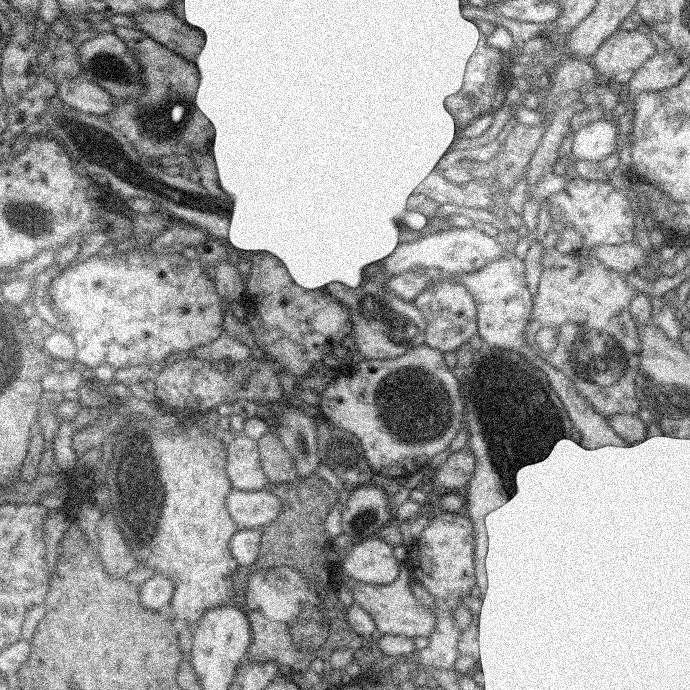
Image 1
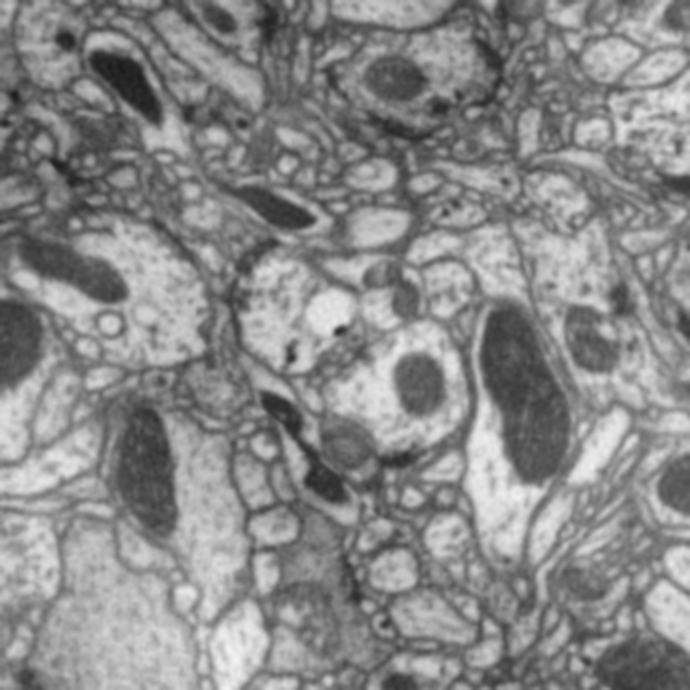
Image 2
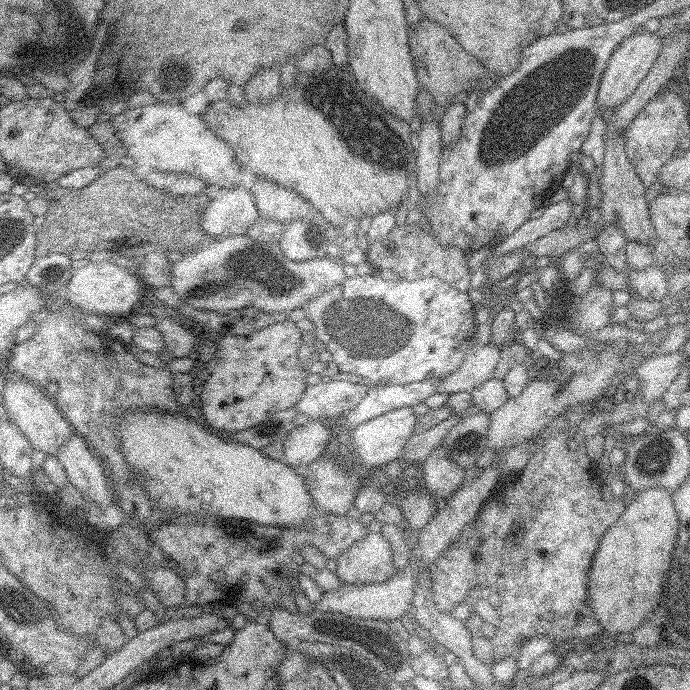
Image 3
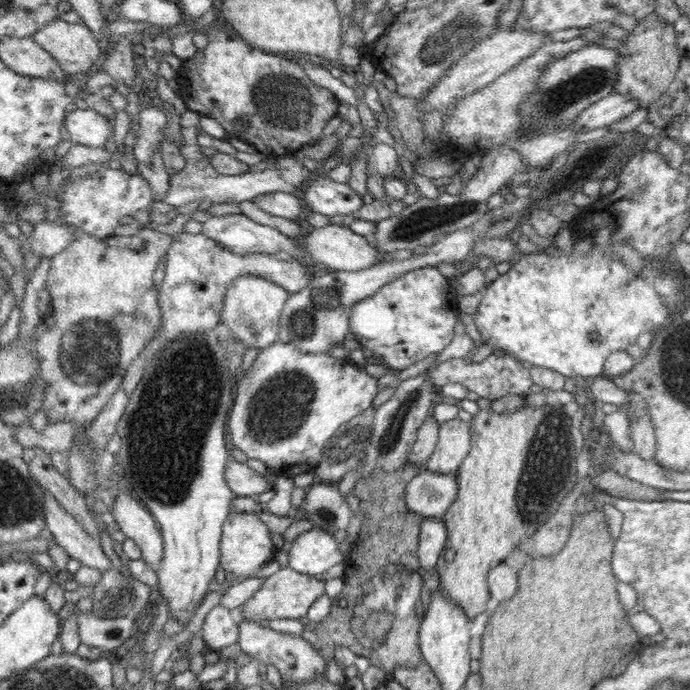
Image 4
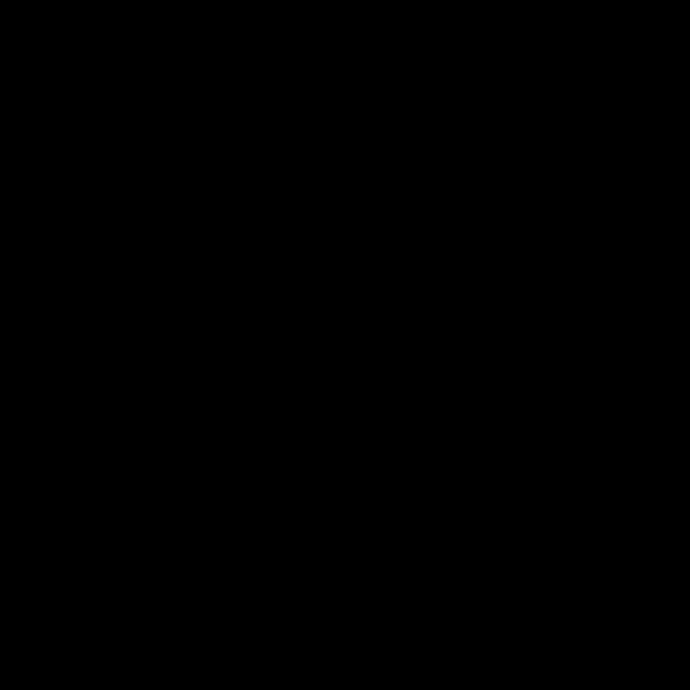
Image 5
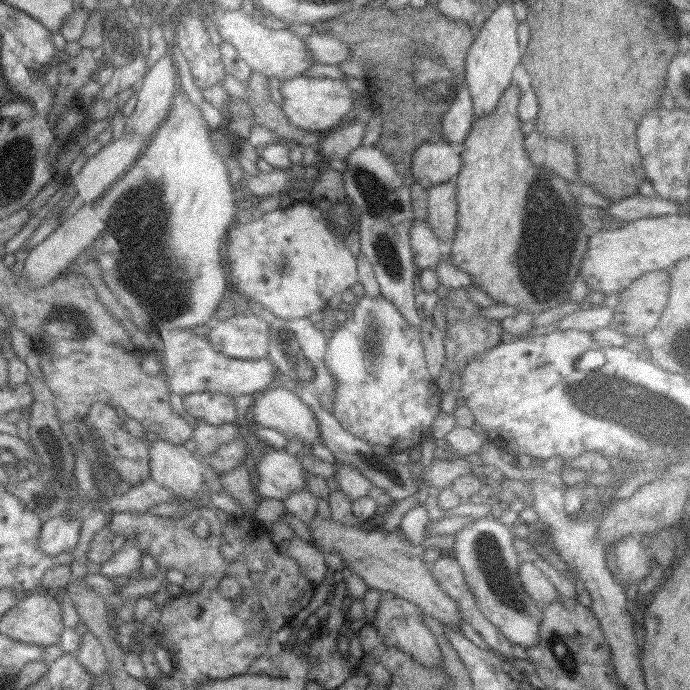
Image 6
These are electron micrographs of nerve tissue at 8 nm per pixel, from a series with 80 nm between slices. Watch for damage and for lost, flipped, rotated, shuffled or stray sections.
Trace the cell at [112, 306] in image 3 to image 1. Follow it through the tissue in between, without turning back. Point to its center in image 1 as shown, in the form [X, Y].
[371, 561]

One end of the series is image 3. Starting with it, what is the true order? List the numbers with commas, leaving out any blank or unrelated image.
3, 6, 2, 4, 1

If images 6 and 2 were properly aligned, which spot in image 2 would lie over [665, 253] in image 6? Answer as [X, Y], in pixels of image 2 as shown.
[34, 458]

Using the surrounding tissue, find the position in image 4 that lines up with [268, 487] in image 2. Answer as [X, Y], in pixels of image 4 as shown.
[436, 453]

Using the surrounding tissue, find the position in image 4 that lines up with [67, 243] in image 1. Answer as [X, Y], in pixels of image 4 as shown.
[612, 254]

